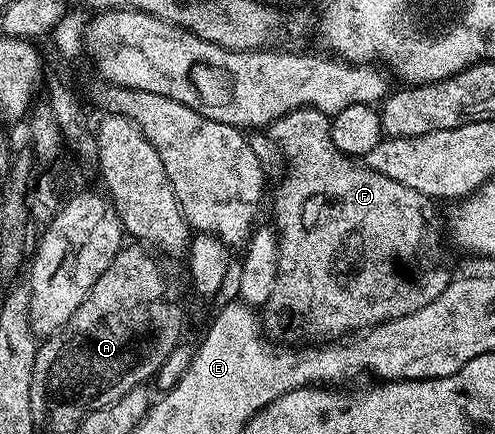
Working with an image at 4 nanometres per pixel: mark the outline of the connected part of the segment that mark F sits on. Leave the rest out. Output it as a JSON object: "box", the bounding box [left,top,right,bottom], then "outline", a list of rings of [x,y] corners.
{"box":[263,108,451,342],"outline":[[[296,108],[267,128],[284,163],[289,163],[273,200],[273,212],[277,215],[277,277],[269,300],[263,305],[264,327],[266,324],[274,337],[294,332],[305,335],[309,342],[344,338],[385,320],[423,310],[427,302],[433,302],[447,290],[451,279],[437,245],[441,236],[433,225],[434,205],[430,197],[344,156],[331,142],[330,123],[330,117],[319,110]]]}

